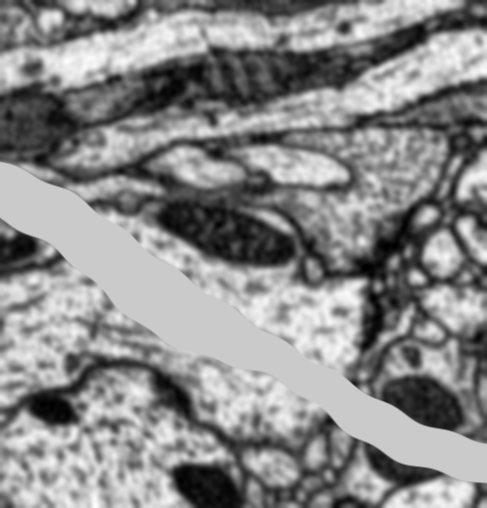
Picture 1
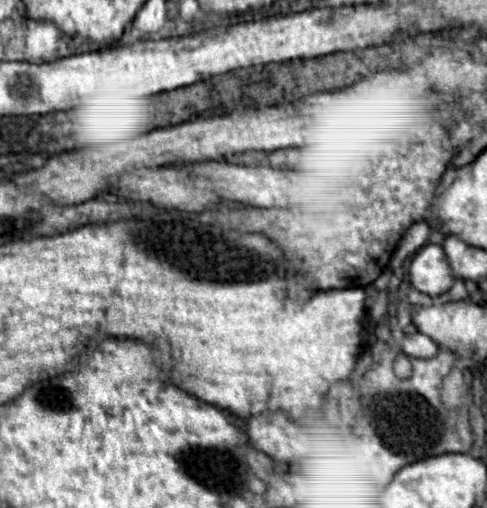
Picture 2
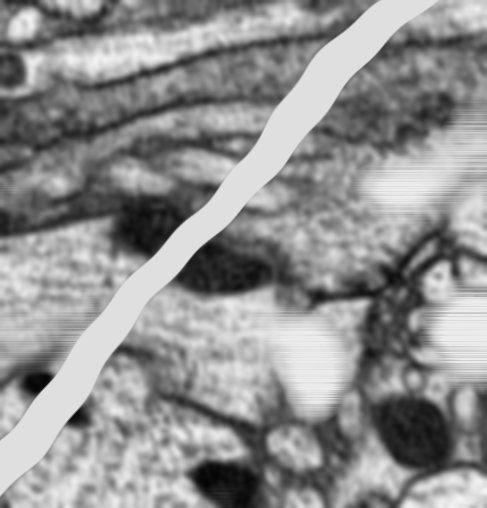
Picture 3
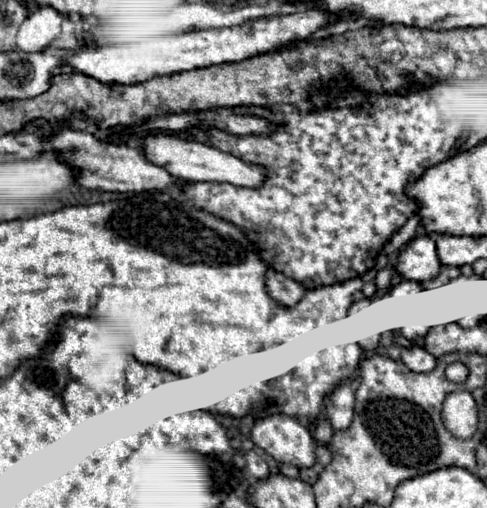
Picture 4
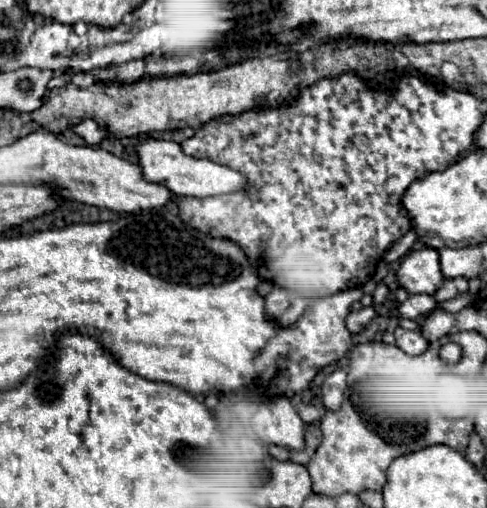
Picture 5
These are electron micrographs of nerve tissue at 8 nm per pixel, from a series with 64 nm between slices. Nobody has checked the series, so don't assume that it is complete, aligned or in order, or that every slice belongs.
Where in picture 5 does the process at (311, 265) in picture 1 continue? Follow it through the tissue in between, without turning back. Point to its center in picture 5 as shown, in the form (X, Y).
(286, 306)

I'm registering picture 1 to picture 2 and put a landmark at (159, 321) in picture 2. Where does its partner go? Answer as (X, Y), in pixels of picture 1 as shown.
(145, 349)

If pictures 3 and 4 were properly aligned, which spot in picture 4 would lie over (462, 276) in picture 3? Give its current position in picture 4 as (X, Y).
(445, 252)

